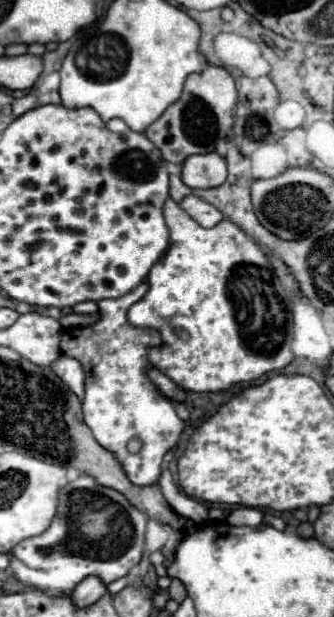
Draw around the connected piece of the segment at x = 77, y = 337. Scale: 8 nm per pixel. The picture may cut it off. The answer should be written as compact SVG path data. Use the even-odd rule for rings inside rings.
M142 282L126 296L100 300L98 322L84 328L62 328L64 338L60 338L62 354L76 358L86 374L86 394L82 400L86 426L92 430L96 442L114 454L130 482L136 486L158 484L164 454L176 446L178 438L184 432L184 422L178 418L172 400L166 398L146 374L152 368L148 350L162 346L160 334L154 329L134 328L126 320L128 308L138 302L146 290L148 282ZM132 438L140 438L144 442L138 454L130 454L126 448Z

